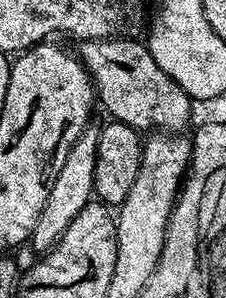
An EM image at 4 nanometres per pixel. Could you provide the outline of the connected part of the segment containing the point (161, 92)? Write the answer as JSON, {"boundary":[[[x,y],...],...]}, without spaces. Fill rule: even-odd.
{"boundary":[[[113,38],[82,40],[78,47],[78,58],[92,78],[99,107],[104,107],[115,123],[137,130],[152,128],[148,130],[169,134],[183,133],[184,127],[191,125],[193,99],[154,62],[147,43],[136,38]]]}

